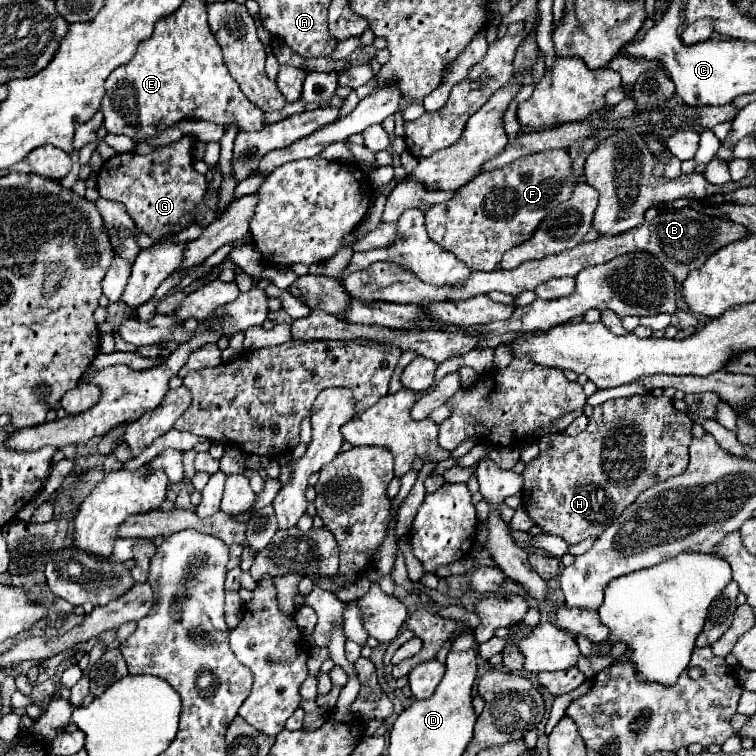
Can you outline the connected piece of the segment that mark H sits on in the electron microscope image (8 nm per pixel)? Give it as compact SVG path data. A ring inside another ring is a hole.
M634 395L626 399L612 399L594 407L588 427L576 435L552 433L538 441L540 455L524 469L524 497L530 519L544 531L562 537L566 543L580 543L588 537L600 537L622 511L648 487L680 475L688 465L688 445L692 441L692 419L672 407L672 399L660 395Z

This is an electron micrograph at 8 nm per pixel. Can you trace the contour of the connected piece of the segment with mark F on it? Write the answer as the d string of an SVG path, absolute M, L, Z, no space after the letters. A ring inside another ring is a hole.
M552 149L540 155L526 155L512 161L506 167L478 175L476 179L460 187L460 191L456 191L456 195L450 201L432 205L425 213L426 231L434 243L442 245L446 251L453 253L464 265L468 265L468 269L494 271L508 249L530 239L532 231L536 231L536 225L540 225L540 221L544 221L544 217L554 207L570 199L576 183L578 179L574 177L572 159L568 151Z

